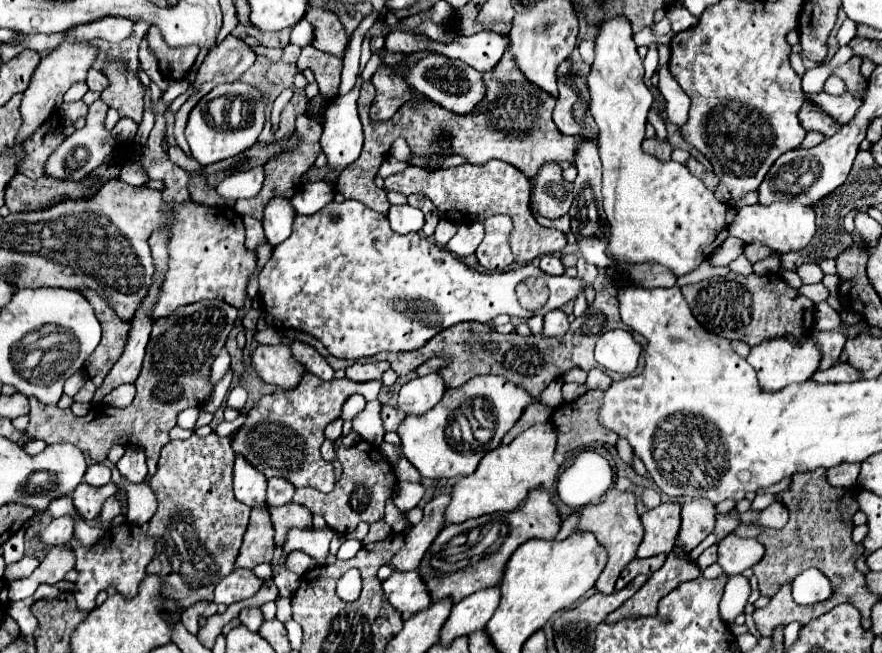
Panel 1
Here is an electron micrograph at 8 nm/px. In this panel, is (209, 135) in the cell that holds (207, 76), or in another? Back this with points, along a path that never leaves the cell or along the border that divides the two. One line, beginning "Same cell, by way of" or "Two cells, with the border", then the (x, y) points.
Two cells, with the border (191, 156), (189, 144), (185, 137), (185, 129), (192, 110), (216, 86), (240, 80)

